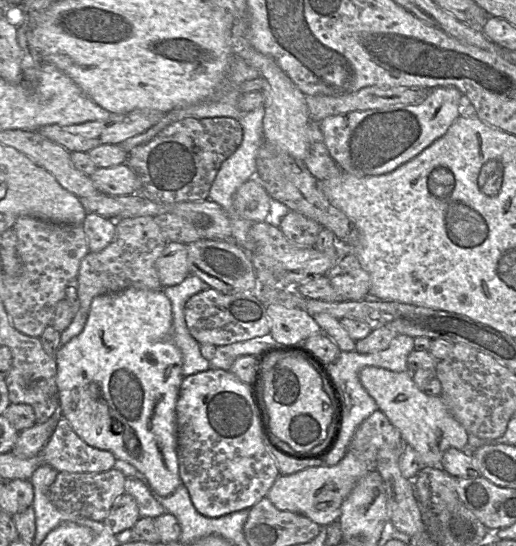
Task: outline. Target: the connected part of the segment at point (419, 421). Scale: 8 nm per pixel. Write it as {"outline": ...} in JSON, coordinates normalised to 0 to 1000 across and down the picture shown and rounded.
{"outline":[[[727,670],[696,679],[696,694],[713,722],[777,793],[781,808],[797,815],[812,835],[812,861],[855,857],[860,828],[870,821],[909,826],[909,793],[870,755],[855,725],[829,725],[800,698],[795,679],[764,681]]]}

